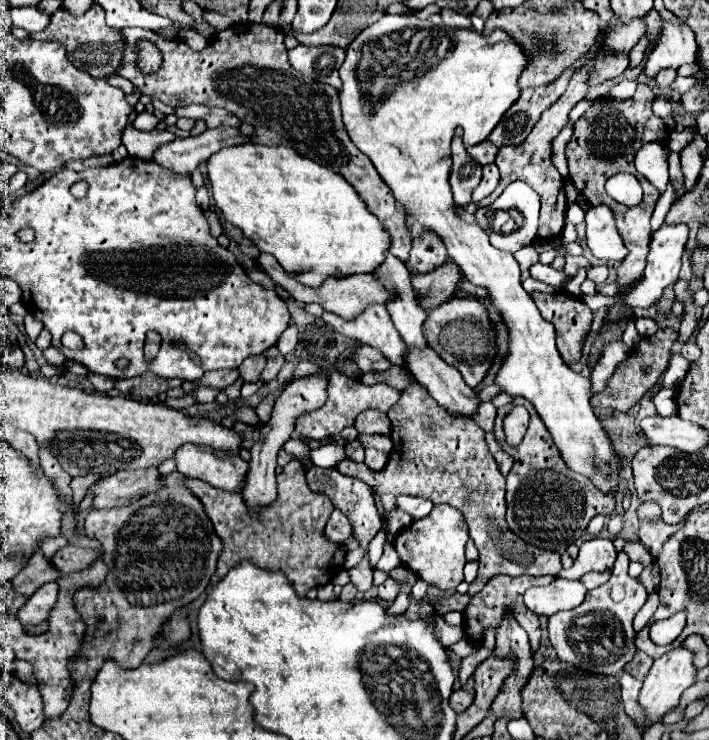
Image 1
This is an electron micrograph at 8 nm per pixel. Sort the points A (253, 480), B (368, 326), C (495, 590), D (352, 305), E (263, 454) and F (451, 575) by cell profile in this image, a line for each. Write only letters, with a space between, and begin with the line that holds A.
A E
B
C
D
F

